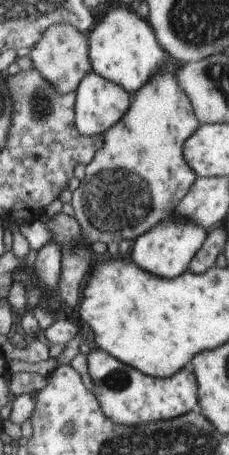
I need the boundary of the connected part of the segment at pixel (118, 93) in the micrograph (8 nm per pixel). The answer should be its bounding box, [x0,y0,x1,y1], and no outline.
[76,73,131,137]

